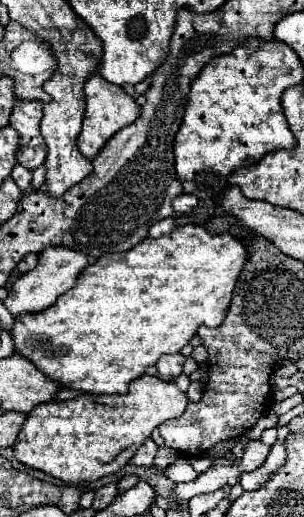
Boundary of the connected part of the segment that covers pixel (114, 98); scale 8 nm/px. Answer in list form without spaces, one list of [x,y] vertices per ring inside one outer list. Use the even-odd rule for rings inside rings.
[[[97,72],[91,74],[91,78],[85,82],[85,96],[87,96],[87,112],[83,118],[81,132],[77,136],[77,148],[85,158],[93,158],[117,130],[121,130],[139,116],[139,106],[129,94],[123,92],[121,86],[109,84]]]

